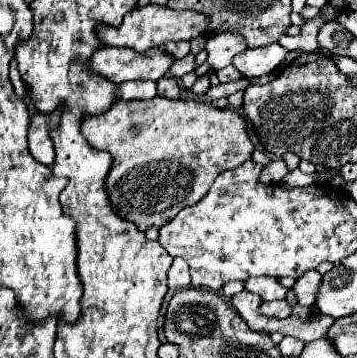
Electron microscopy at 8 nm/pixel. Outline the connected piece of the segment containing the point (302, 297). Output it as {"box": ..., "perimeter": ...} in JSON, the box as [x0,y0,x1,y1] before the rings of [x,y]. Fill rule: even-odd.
{"box":[293,270,321,306],"perimeter":[[[317,270],[307,272],[305,276],[301,276],[297,280],[297,284],[293,286],[293,292],[297,294],[297,300],[301,306],[313,306],[317,300],[317,292],[321,286],[321,274]]]}

